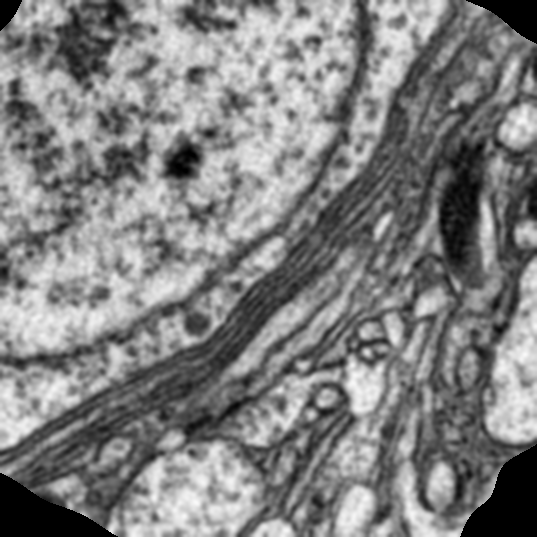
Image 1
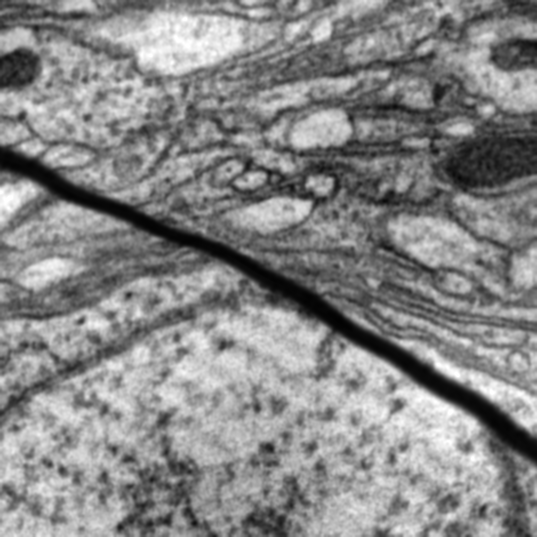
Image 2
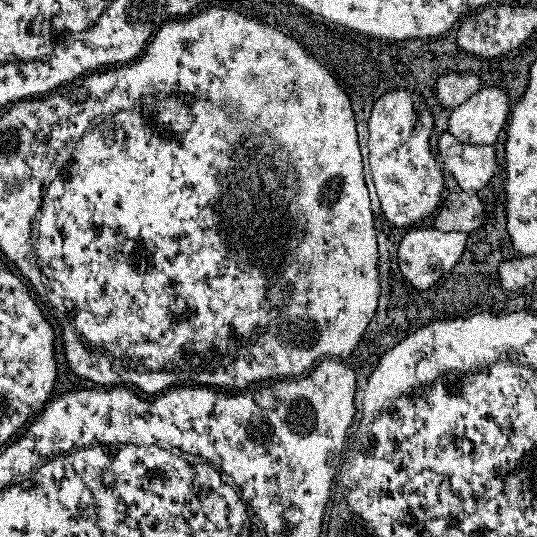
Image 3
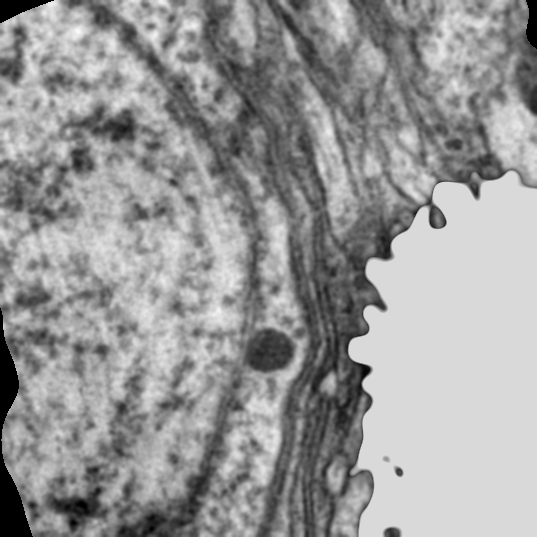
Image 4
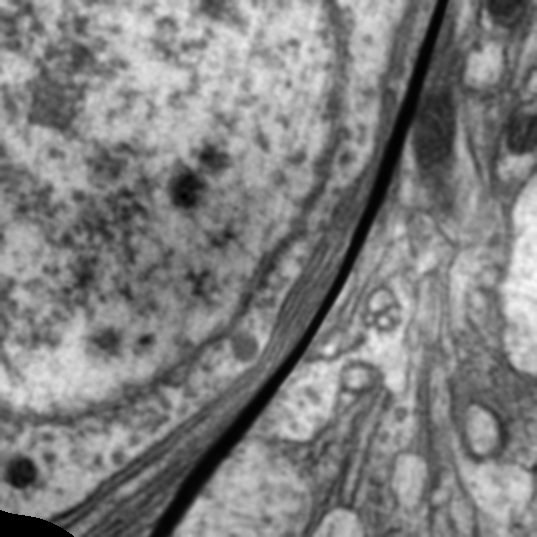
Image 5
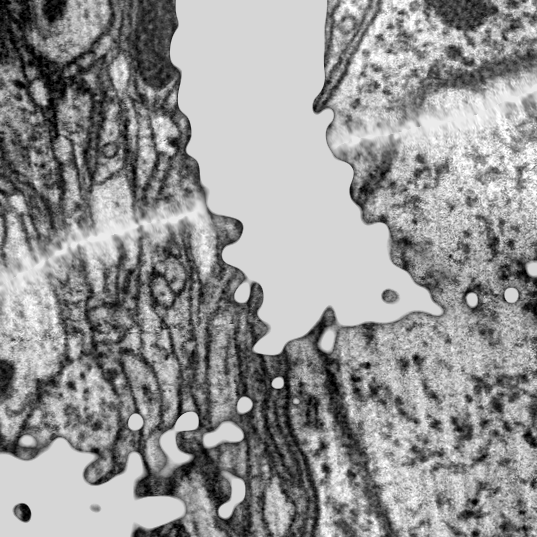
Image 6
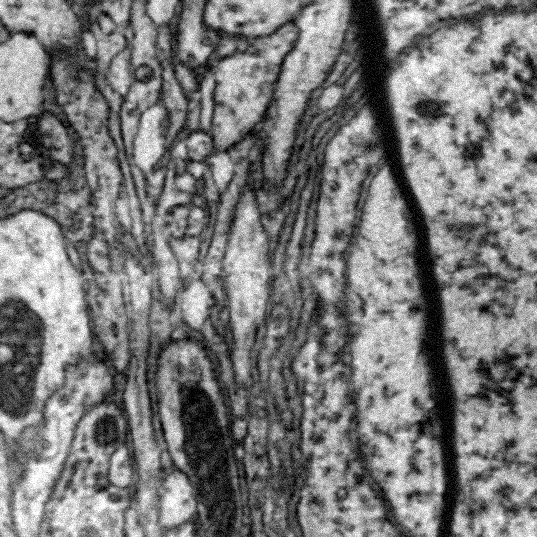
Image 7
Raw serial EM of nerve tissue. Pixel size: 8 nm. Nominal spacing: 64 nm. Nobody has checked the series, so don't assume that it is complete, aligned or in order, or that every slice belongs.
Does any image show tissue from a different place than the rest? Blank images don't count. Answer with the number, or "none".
3

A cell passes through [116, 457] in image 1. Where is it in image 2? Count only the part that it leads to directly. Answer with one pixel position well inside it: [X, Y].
[453, 284]

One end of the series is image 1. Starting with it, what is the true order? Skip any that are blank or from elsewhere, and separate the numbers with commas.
1, 5, 7, 4, 6, 2

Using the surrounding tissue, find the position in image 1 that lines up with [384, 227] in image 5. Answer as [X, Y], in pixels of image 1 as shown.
[392, 263]

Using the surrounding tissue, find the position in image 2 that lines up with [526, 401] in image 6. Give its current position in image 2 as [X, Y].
[164, 514]

